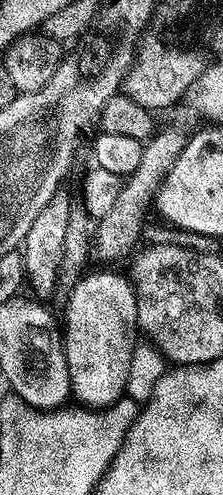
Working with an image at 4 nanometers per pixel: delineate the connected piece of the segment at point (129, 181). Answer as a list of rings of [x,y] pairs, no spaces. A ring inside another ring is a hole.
[[[173,124],[169,128],[160,127],[155,135],[144,143],[141,166],[137,166],[132,176],[126,177],[123,189],[114,200],[114,205],[94,225],[91,252],[95,260],[97,258],[103,263],[100,265],[107,266],[110,265],[107,264],[110,260],[121,259],[127,251],[130,253],[140,243],[138,240],[143,232],[143,224],[139,221],[139,215],[143,212],[143,203],[147,199],[148,203],[158,193],[163,177],[173,170],[173,162],[181,158],[181,150],[185,150],[192,135],[192,129],[187,129],[183,124]]]

